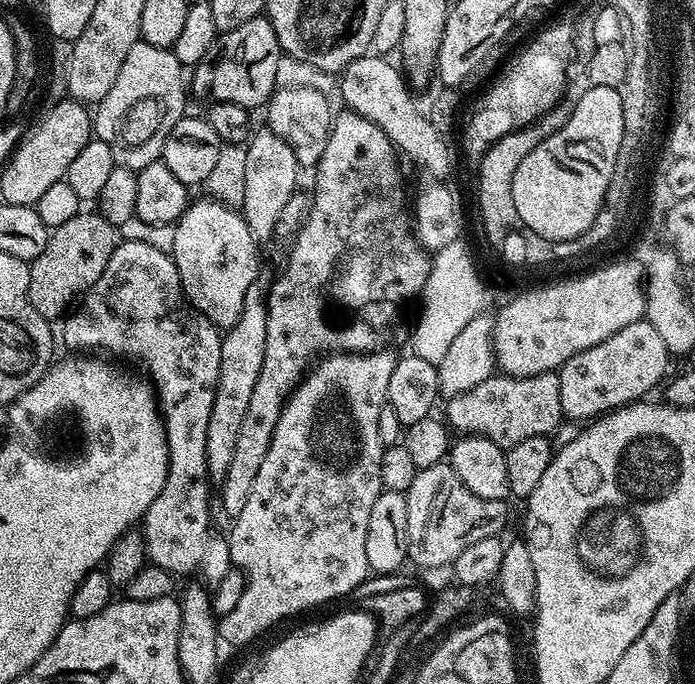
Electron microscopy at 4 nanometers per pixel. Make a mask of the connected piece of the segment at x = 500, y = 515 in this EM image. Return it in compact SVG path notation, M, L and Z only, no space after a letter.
M448 462L419 469L406 495L406 515L410 525L408 560L416 563L420 570L452 564L466 546L479 542L481 538L500 536L508 524L509 505L503 500L478 498L478 494L470 494Z

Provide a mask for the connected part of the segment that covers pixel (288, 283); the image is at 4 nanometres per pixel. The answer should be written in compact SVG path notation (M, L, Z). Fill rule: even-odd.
M351 110L341 113L341 116L339 113L333 119L326 150L322 150L322 158L314 169L316 189L310 192L308 216L291 241L292 250L280 277L276 276L271 281L268 291L266 352L262 370L259 371L258 382L251 391L246 415L239 427L234 456L218 488L218 504L224 507L228 518L242 514L246 507L246 498L250 498L254 477L258 475L258 466L262 466L262 458L266 458L266 450L270 446L274 426L278 426L284 403L304 379L313 361L321 354L387 349L400 324L400 311L404 303L412 299L415 301L421 295L430 274L433 257L416 240L414 220L410 215L410 196L404 193L404 176L396 161L398 149L367 116Z

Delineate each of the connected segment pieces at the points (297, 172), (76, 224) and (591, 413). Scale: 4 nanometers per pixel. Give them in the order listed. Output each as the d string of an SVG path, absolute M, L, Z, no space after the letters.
M266 126L251 133L250 139L245 147L246 154L246 182L245 200L242 207L242 215L246 226L250 226L250 234L258 242L273 239L276 236L278 218L282 218L282 206L290 202L292 195L298 191L296 179L302 175L300 163L294 158L294 150L278 138Z
M82 210L70 218L70 222L51 229L46 250L30 262L28 269L28 297L34 310L38 310L46 321L59 321L90 290L90 286L102 278L102 270L106 270L106 262L110 262L110 254L114 254L117 243L117 225L106 222L106 218L102 218L96 210Z
M647 318L610 334L598 346L574 354L558 369L565 417L572 422L591 422L616 408L643 401L644 395L669 375L668 360L666 342Z

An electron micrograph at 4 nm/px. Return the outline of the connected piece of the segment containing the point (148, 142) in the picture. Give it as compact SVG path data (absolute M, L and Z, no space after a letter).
M146 43L130 46L130 54L114 78L114 86L94 108L95 139L110 146L121 168L142 169L160 159L160 151L174 126L185 115L186 68L178 62L171 48L159 48Z

